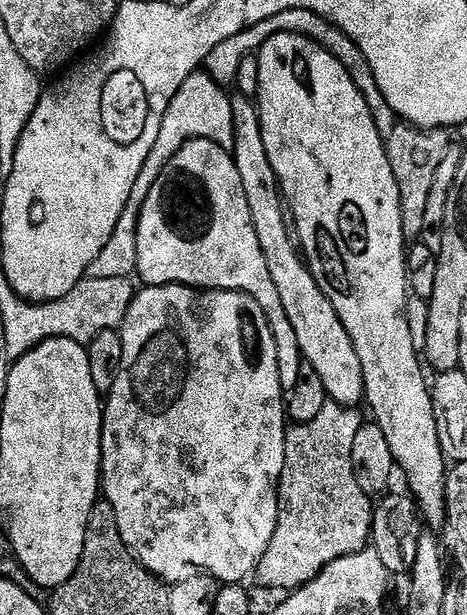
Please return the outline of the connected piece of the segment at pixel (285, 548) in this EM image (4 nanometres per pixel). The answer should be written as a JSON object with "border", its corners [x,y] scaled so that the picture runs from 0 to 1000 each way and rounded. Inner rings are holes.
{"border":[[[702,650],[700,659],[687,662],[685,672],[679,673],[679,681],[662,681],[662,688],[653,688],[651,691],[632,688],[617,696],[615,712],[610,714],[610,759],[602,766],[602,779],[597,780],[597,842],[593,844],[593,863],[585,863],[585,876],[576,883],[567,902],[559,902],[559,915],[546,924],[542,933],[542,945],[548,945],[559,956],[606,958],[604,961],[642,958],[653,948],[668,945],[704,915],[713,915],[739,902],[756,902],[764,896],[788,891],[794,876],[799,815],[790,803],[773,798],[773,790],[764,787],[764,777],[756,772],[756,753],[752,751],[756,714],[764,709],[764,701],[782,688],[782,678],[775,678],[767,672],[769,668],[767,663],[724,659],[719,652]]]}

